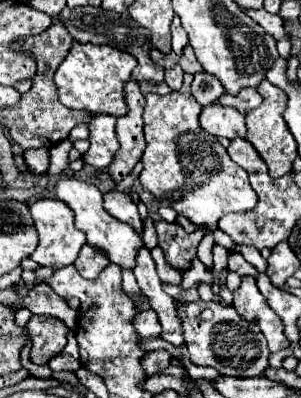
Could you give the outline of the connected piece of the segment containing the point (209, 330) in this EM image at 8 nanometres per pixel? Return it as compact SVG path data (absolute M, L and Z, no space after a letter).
M196 301L180 307L184 317L184 339L188 357L194 365L214 367L224 377L262 377L268 367L266 337L254 323L244 323L234 307L222 307L214 301Z

